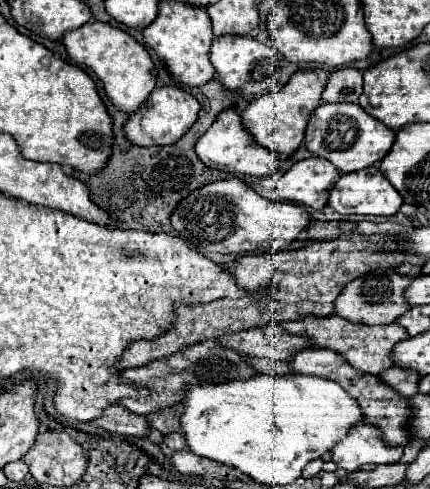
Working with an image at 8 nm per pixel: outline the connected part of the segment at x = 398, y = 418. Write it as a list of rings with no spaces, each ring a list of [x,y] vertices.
[[[316,347],[296,351],[288,359],[288,367],[290,367],[292,373],[318,375],[318,377],[324,377],[324,379],[330,379],[330,381],[338,383],[342,389],[346,389],[350,395],[354,395],[354,399],[362,407],[364,421],[368,425],[374,425],[382,433],[380,437],[384,439],[384,443],[390,443],[390,445],[406,445],[406,431],[402,431],[402,423],[406,423],[406,415],[410,415],[410,411],[406,411],[406,397],[402,397],[396,391],[392,391],[378,377],[374,377],[370,373],[362,373],[362,371],[346,365],[344,359],[338,353],[334,353],[334,351],[316,349]]]

